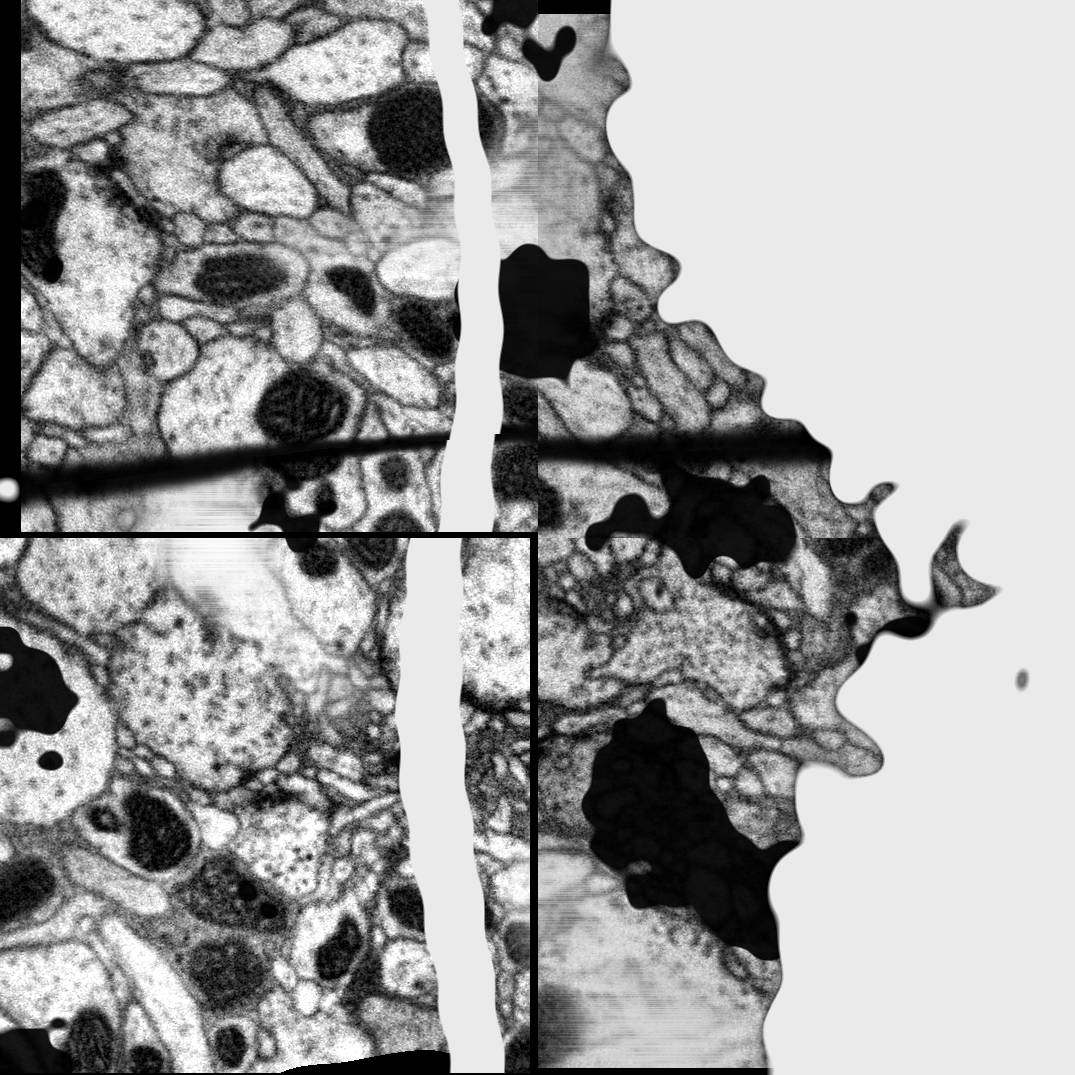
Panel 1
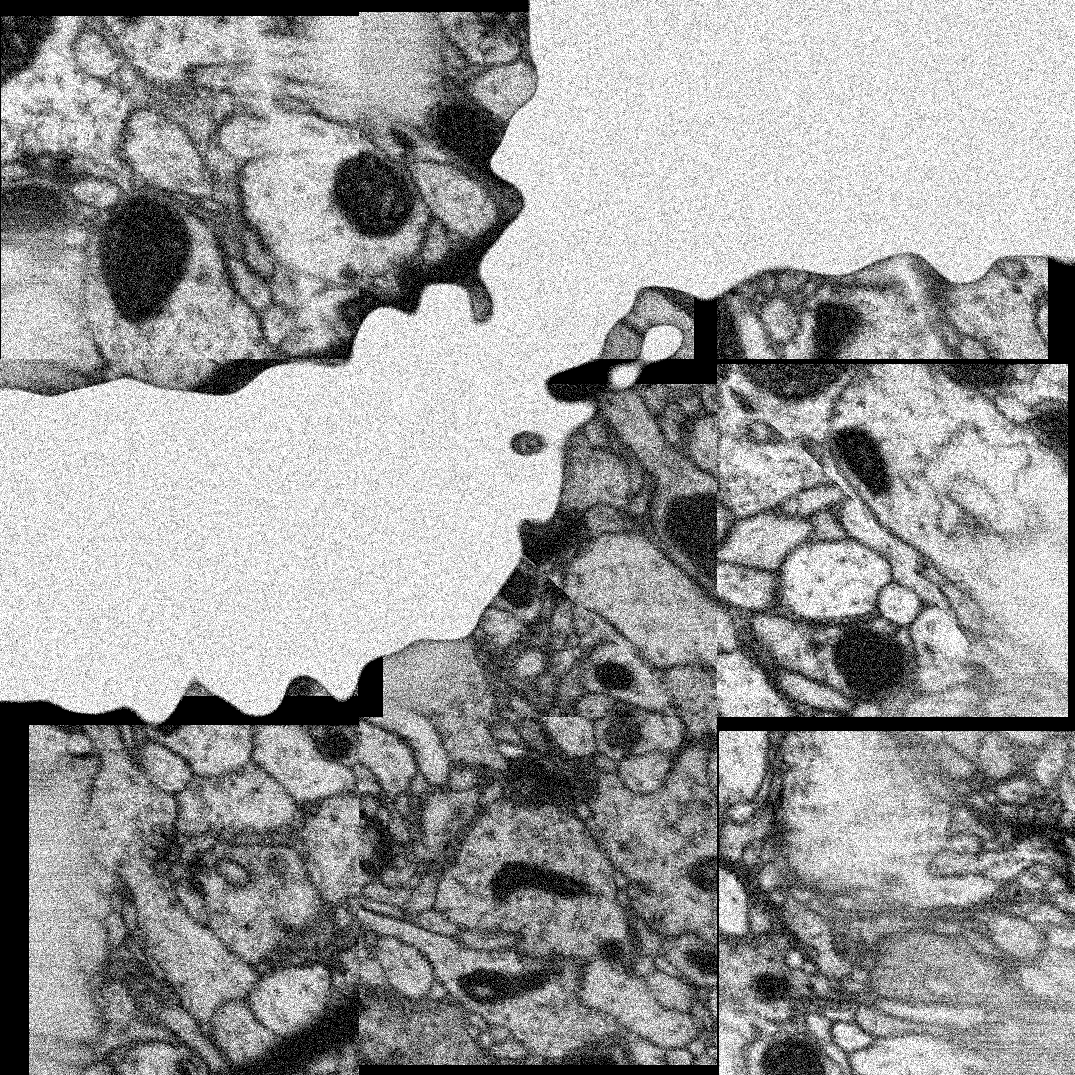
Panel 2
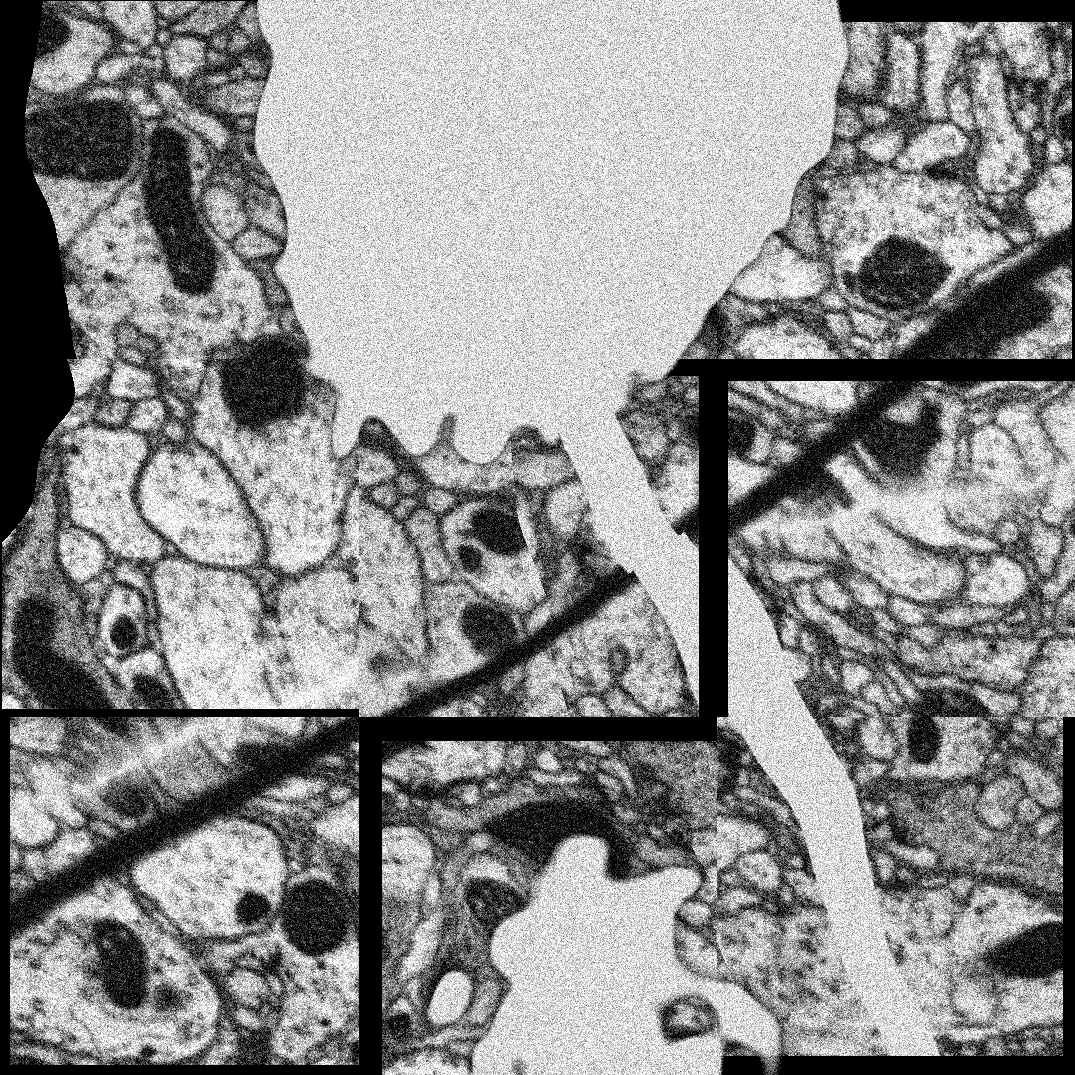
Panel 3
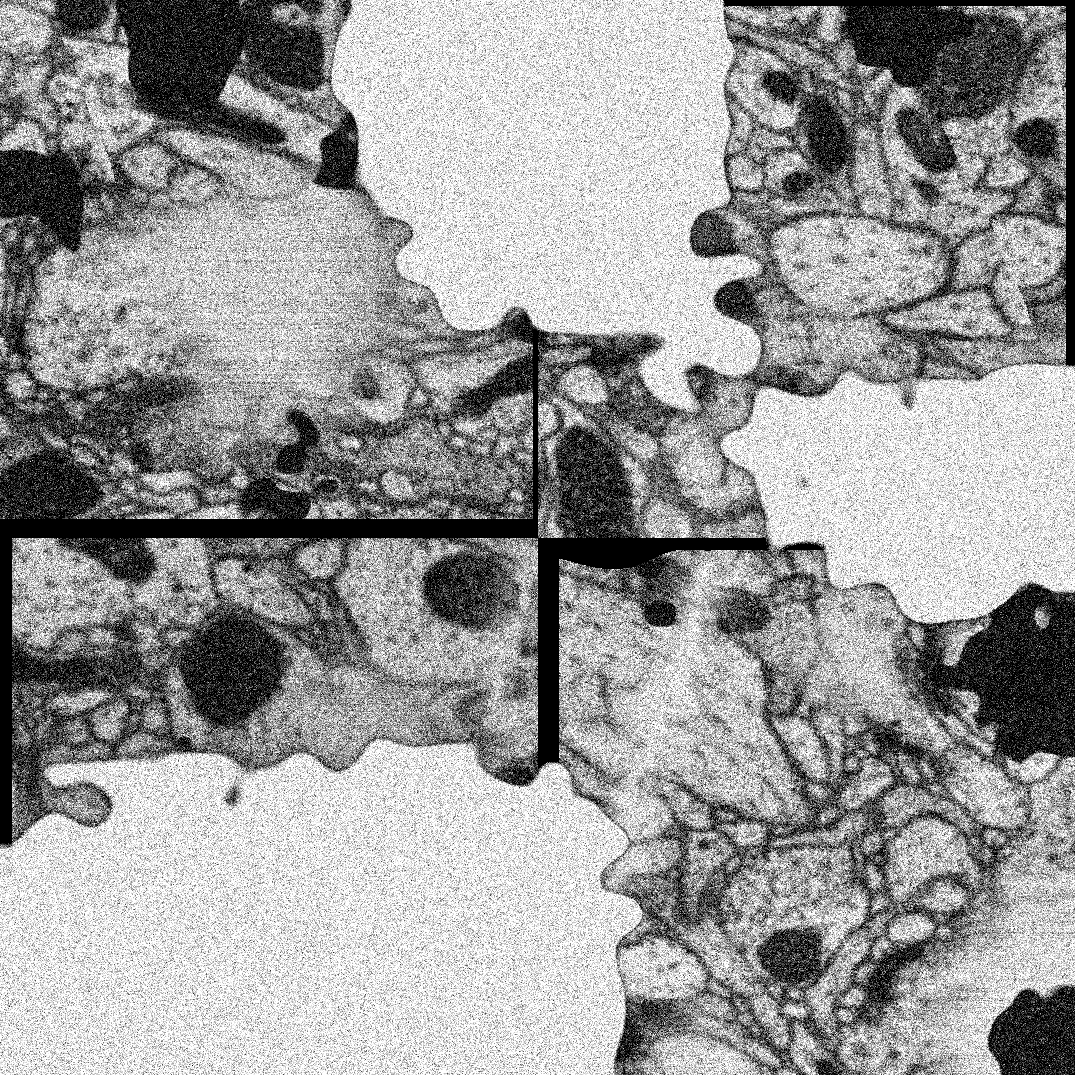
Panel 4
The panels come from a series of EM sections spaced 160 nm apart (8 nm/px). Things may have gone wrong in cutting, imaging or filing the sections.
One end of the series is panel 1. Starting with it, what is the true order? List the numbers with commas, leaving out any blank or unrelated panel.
1, 2, 4, 3

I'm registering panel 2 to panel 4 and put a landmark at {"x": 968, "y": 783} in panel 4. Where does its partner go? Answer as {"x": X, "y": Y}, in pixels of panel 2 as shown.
{"x": 221, "y": 1008}

